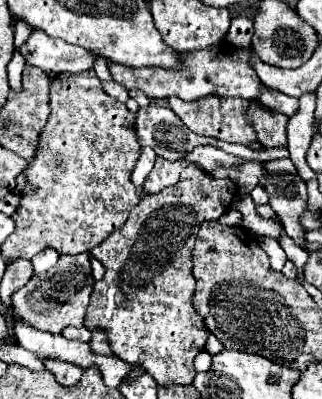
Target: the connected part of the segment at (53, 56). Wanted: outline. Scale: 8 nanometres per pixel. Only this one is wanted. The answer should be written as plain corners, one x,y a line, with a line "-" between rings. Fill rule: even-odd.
33,29
29,39
19,47
27,65
41,71
81,73
93,67
93,57
83,47
75,47
63,39
53,39
41,29

